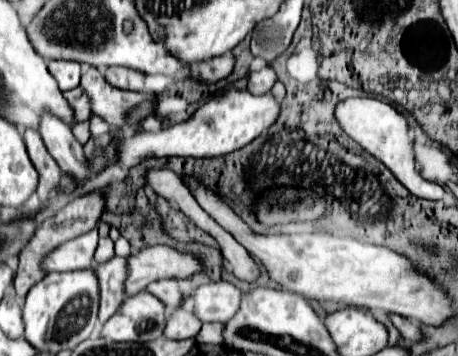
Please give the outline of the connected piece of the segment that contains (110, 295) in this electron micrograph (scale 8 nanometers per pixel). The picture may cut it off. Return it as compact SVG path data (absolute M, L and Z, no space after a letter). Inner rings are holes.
M114 257L102 265L94 267L100 279L100 323L106 323L114 311L118 311L124 301L124 281L126 281L126 259Z

